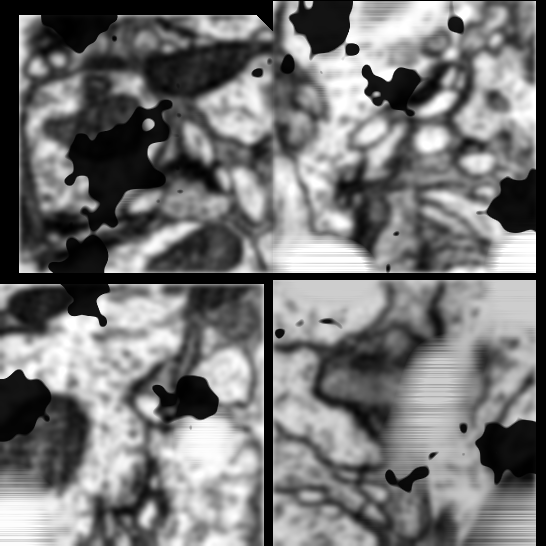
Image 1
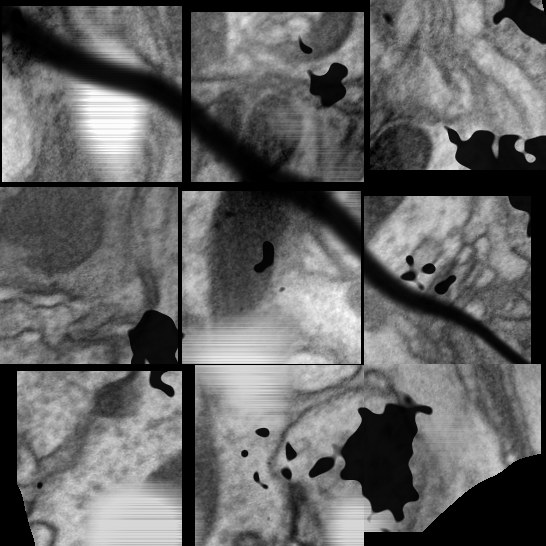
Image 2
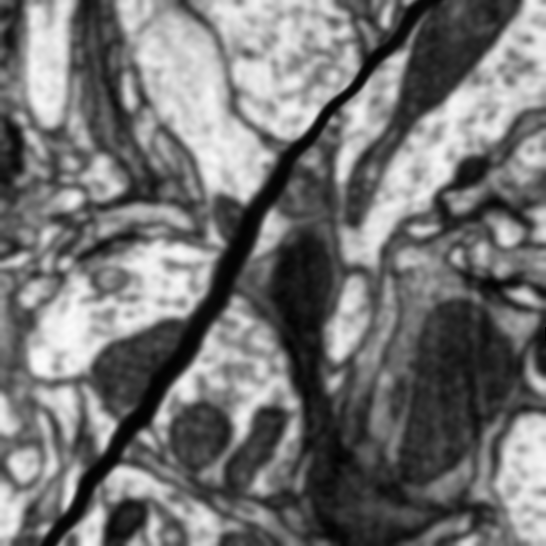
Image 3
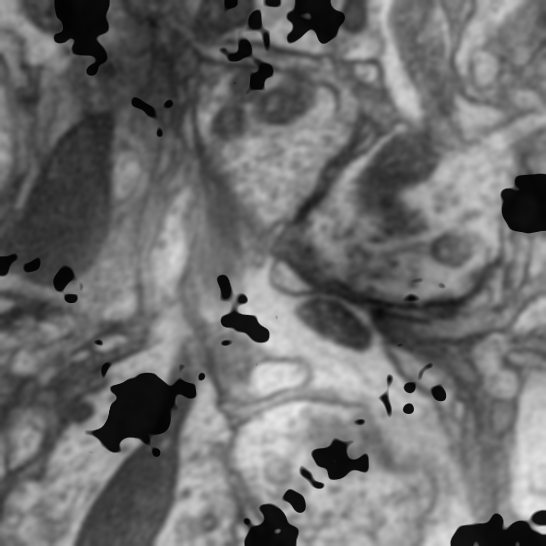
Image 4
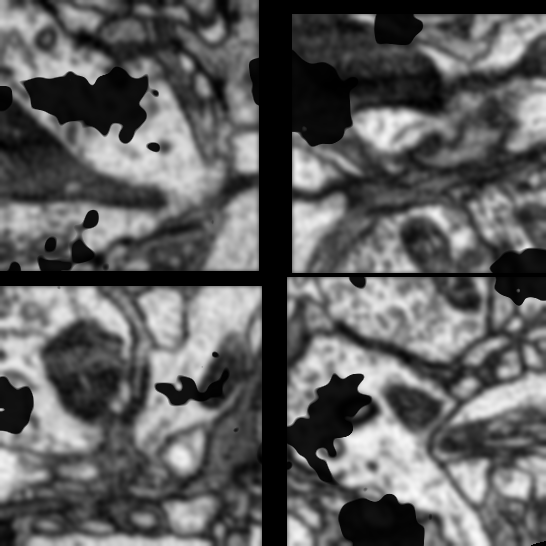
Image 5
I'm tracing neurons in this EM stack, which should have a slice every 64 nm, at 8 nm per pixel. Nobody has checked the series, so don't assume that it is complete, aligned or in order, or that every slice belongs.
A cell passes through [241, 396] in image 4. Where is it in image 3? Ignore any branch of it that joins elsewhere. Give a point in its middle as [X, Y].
[313, 161]

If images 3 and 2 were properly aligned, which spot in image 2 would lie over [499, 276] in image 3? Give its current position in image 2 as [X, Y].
[24, 305]

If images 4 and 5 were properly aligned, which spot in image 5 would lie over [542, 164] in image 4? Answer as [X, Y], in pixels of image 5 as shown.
[429, 535]

